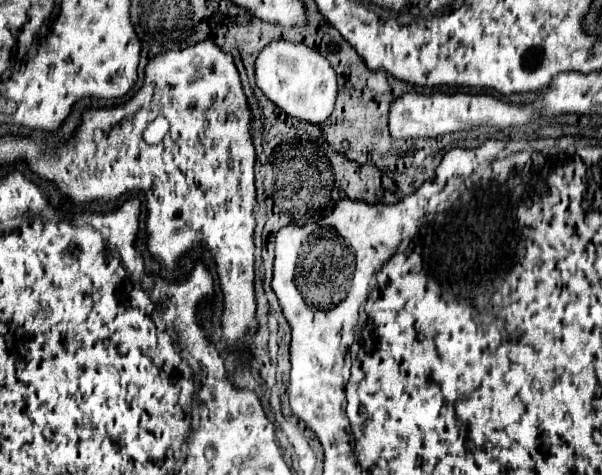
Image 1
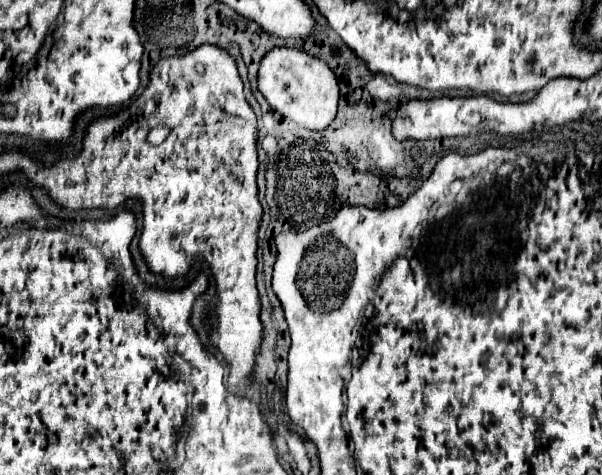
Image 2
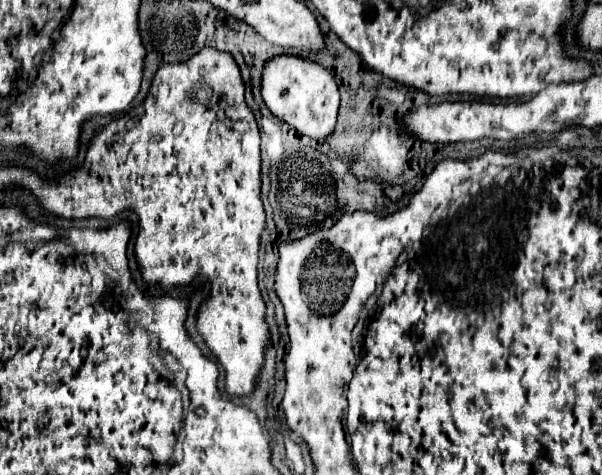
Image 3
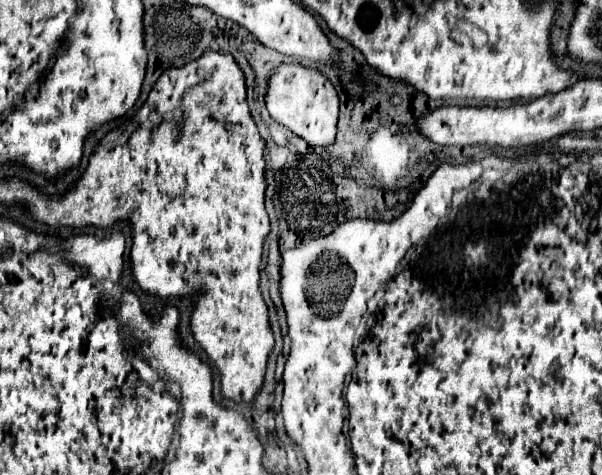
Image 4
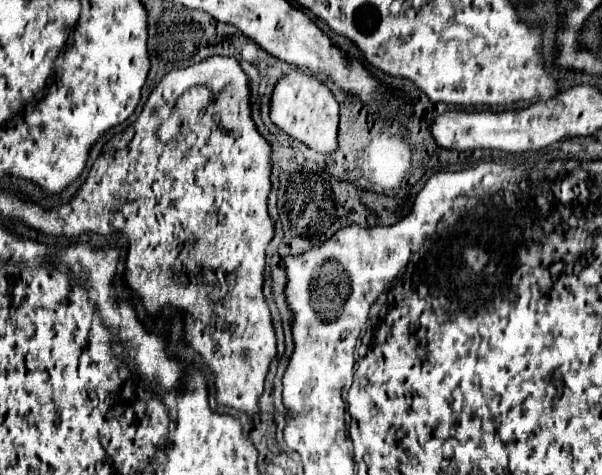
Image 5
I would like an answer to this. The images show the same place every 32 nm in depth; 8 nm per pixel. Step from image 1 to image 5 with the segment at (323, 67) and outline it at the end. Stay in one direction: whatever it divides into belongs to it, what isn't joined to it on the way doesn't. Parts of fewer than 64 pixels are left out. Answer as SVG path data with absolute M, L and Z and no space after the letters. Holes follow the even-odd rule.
M292 70L276 84L270 118L282 132L286 132L314 152L330 156L338 150L338 102L334 100L328 86L316 80L316 76L310 76L308 72Z

